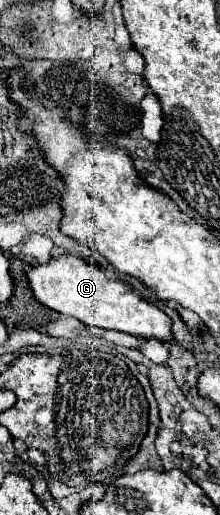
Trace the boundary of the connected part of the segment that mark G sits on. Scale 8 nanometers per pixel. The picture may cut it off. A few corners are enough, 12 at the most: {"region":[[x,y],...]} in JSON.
{"region":[[64,254],[26,274],[38,302],[88,326],[174,344],[172,320]]}

